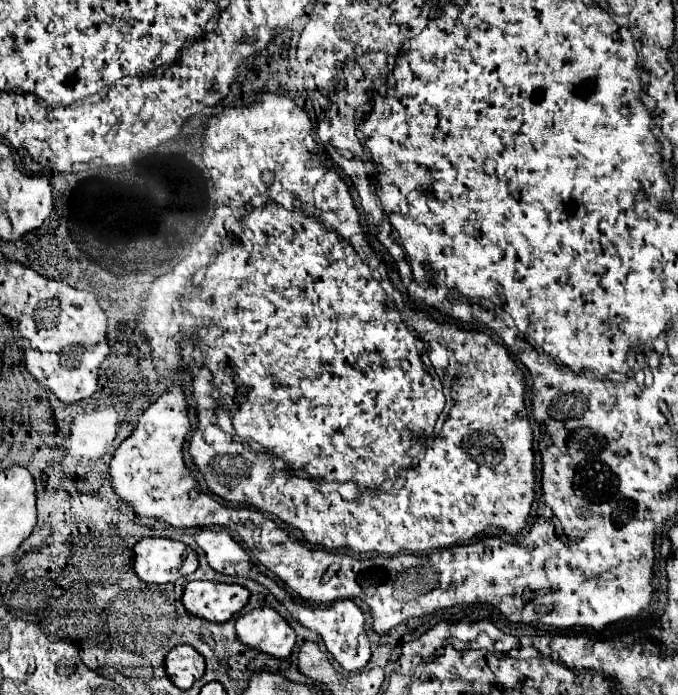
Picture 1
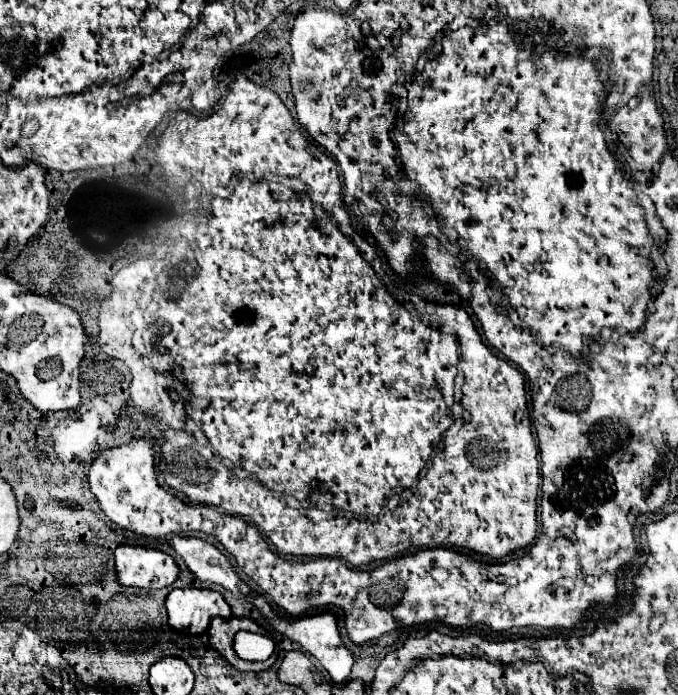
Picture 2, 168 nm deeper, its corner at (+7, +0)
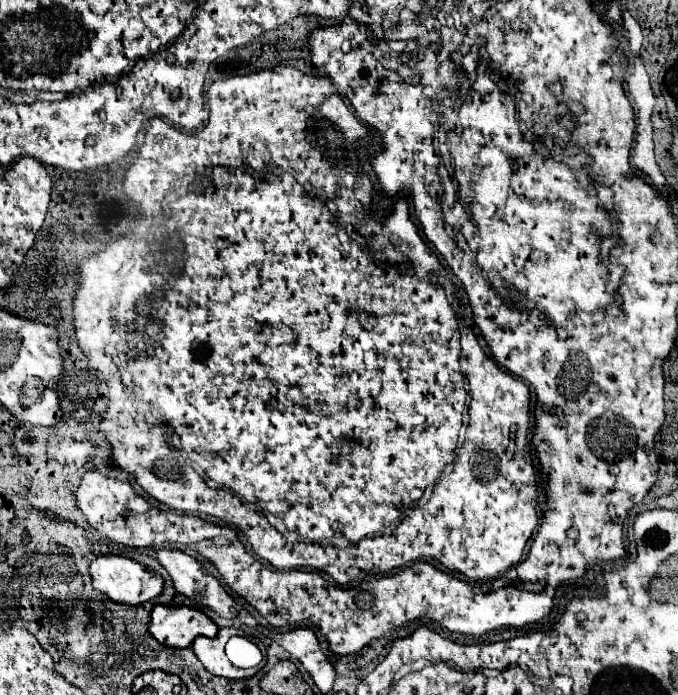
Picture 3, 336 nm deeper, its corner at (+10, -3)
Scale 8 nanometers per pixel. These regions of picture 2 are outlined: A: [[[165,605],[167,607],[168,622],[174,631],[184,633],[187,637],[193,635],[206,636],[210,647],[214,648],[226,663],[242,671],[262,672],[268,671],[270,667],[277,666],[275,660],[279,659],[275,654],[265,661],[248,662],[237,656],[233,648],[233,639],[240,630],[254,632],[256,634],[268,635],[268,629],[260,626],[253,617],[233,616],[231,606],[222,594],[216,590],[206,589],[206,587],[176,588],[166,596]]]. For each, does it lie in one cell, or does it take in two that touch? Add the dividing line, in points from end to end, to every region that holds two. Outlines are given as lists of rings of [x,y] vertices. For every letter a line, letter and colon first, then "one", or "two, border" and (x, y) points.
A: two, border (232, 616), (216, 616), (210, 622), (204, 633), (205, 635)

